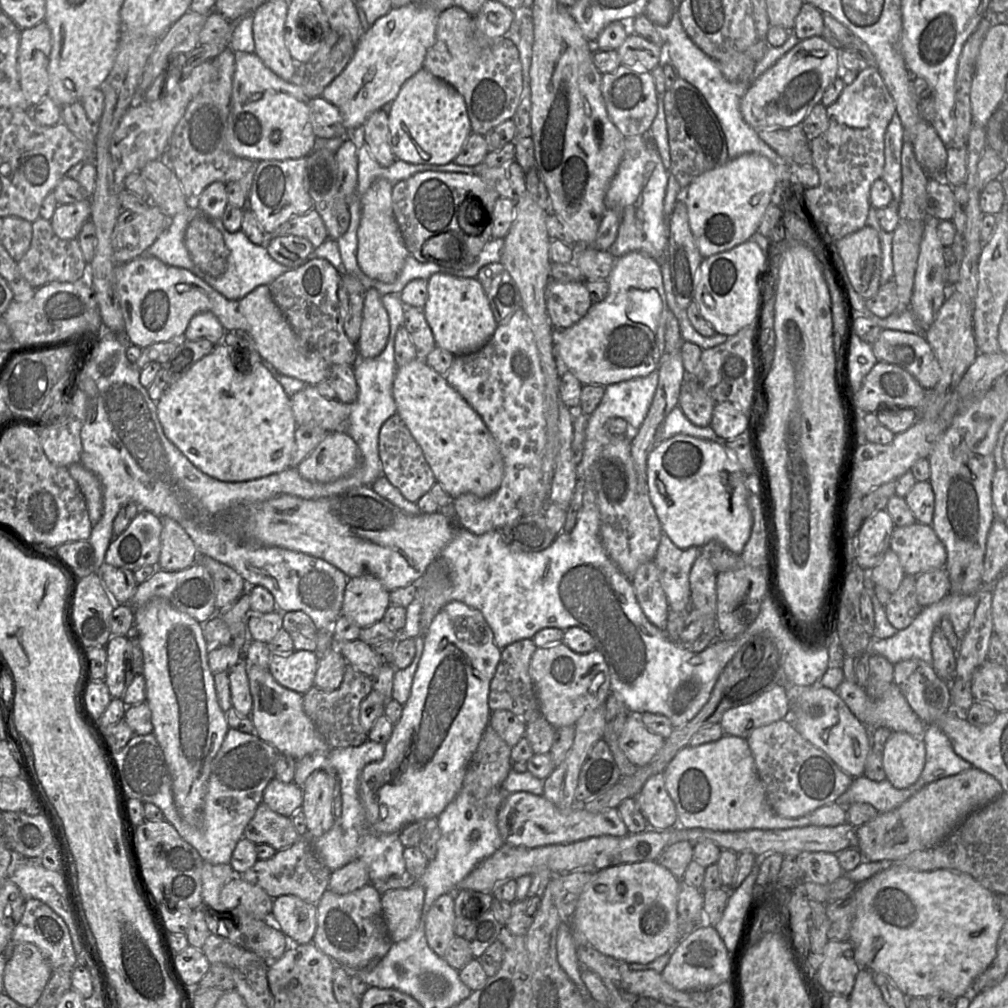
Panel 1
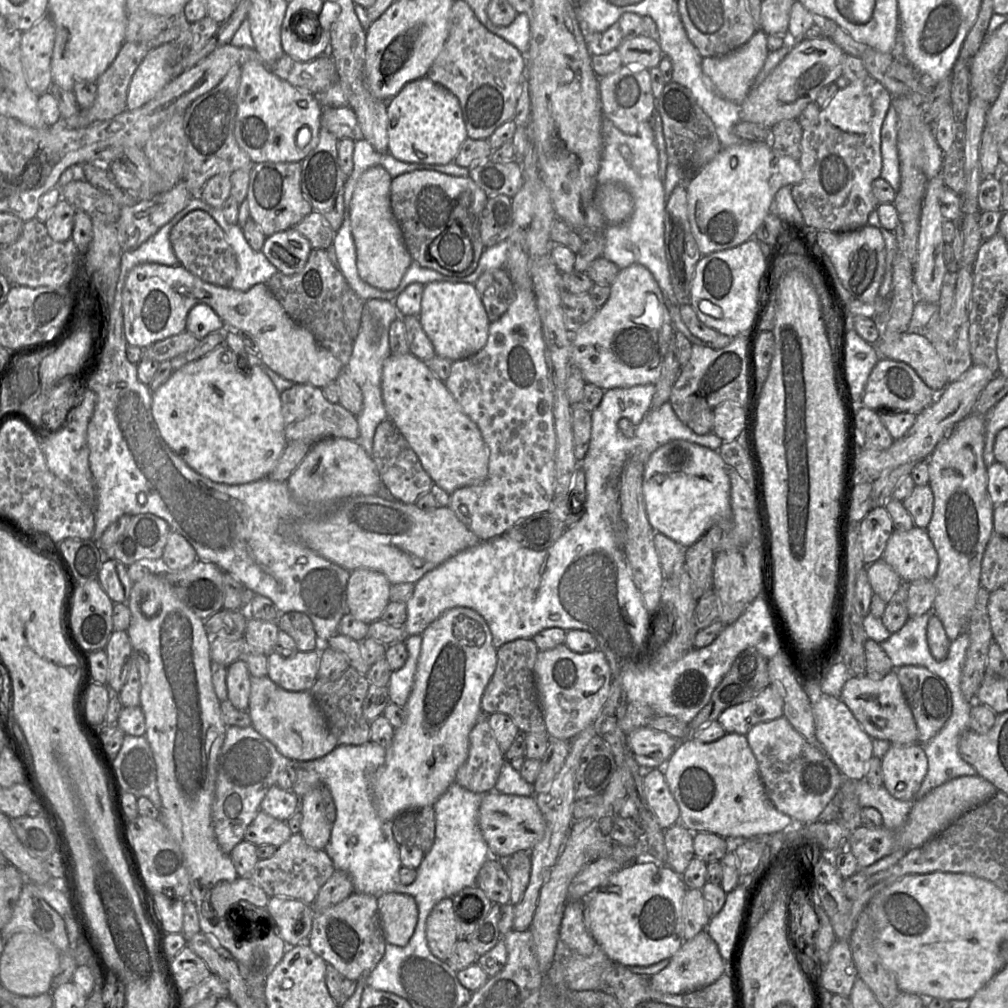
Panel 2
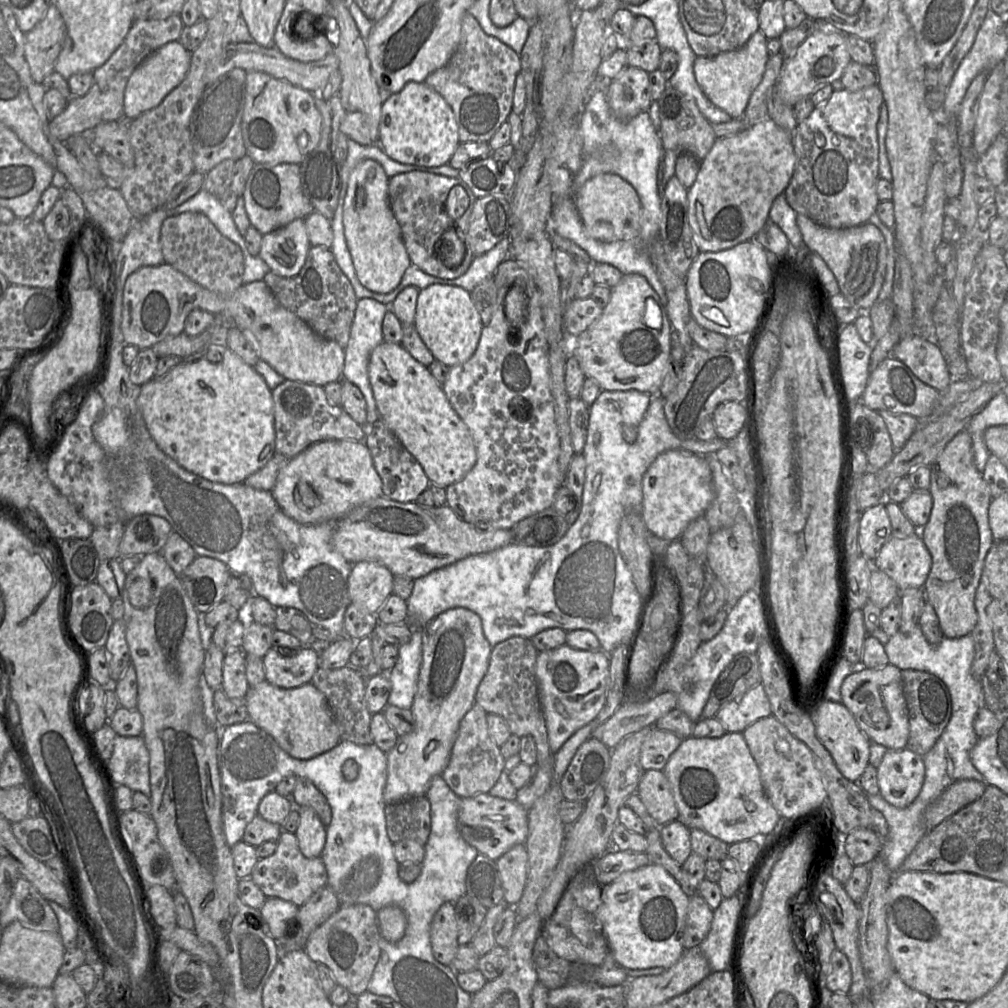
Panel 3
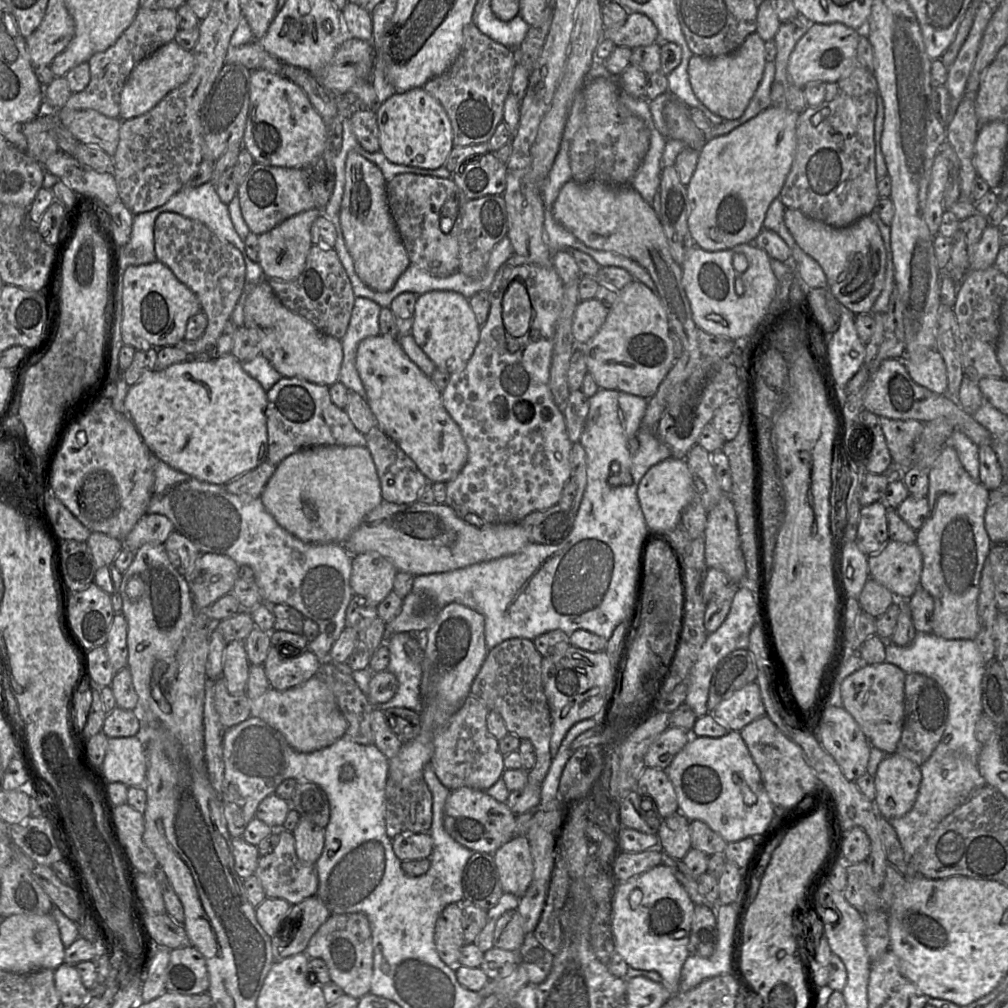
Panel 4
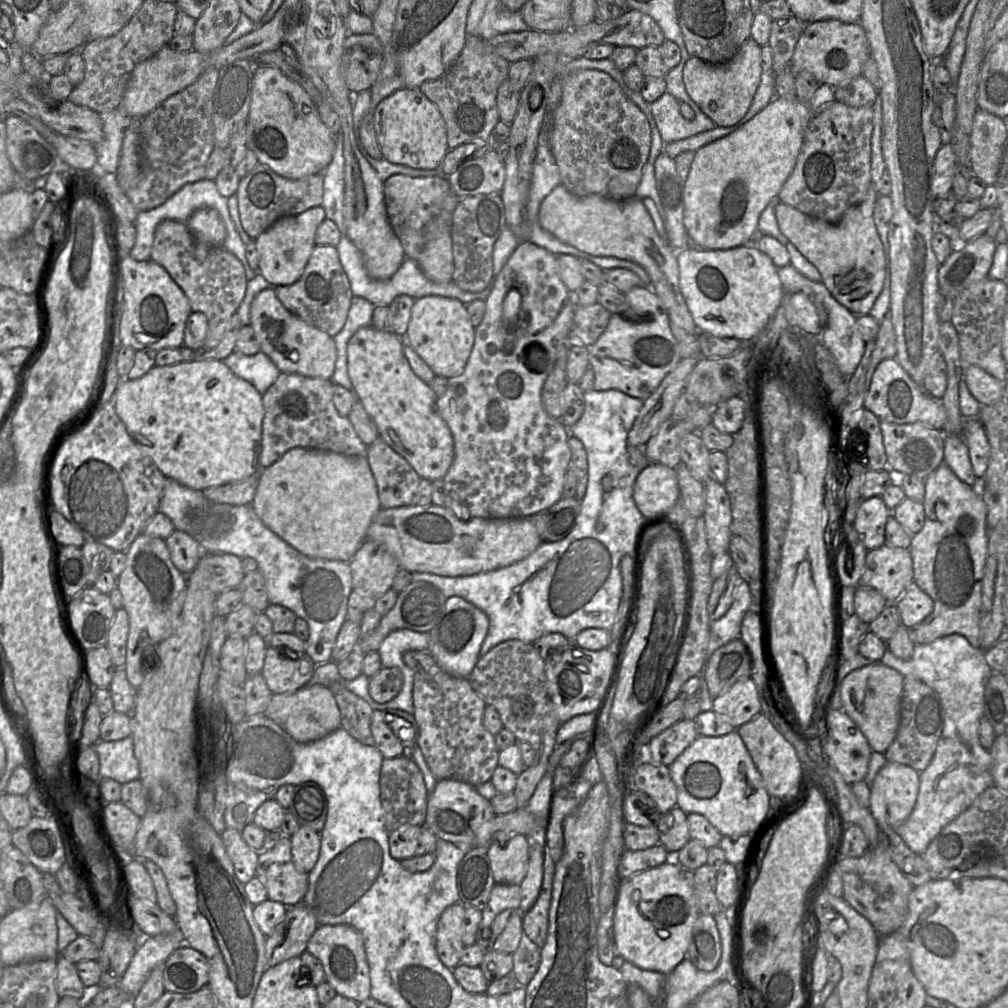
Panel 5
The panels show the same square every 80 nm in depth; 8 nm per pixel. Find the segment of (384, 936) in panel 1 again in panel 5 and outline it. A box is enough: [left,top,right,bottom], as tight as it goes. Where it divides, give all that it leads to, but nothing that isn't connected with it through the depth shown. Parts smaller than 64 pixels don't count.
[306,924,370,1003]

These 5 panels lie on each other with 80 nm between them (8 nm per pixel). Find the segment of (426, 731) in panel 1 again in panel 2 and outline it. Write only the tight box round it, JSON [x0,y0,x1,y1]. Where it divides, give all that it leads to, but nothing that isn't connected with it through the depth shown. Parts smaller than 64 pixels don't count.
[370,607,497,821]

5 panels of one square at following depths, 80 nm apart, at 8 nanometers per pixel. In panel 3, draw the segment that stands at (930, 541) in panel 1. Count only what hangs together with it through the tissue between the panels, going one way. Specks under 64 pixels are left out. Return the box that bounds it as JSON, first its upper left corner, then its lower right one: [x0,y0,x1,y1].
[871,531,932,591]

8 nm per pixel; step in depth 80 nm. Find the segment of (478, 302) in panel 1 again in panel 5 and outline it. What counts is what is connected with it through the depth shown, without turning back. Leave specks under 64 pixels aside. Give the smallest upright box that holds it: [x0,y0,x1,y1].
[404,295,475,378]

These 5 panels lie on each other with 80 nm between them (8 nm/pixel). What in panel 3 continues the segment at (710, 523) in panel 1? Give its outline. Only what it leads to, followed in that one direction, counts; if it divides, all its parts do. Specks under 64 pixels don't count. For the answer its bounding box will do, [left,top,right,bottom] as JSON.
[642,450,714,541]

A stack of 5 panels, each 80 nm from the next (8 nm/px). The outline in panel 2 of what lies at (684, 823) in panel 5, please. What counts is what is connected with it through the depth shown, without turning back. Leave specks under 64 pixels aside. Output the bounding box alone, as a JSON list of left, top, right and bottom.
[664,823,695,875]

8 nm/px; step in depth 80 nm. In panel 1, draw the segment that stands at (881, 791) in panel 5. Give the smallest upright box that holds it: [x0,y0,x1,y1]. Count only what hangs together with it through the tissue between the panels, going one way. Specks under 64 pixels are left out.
[882,732,925,789]

